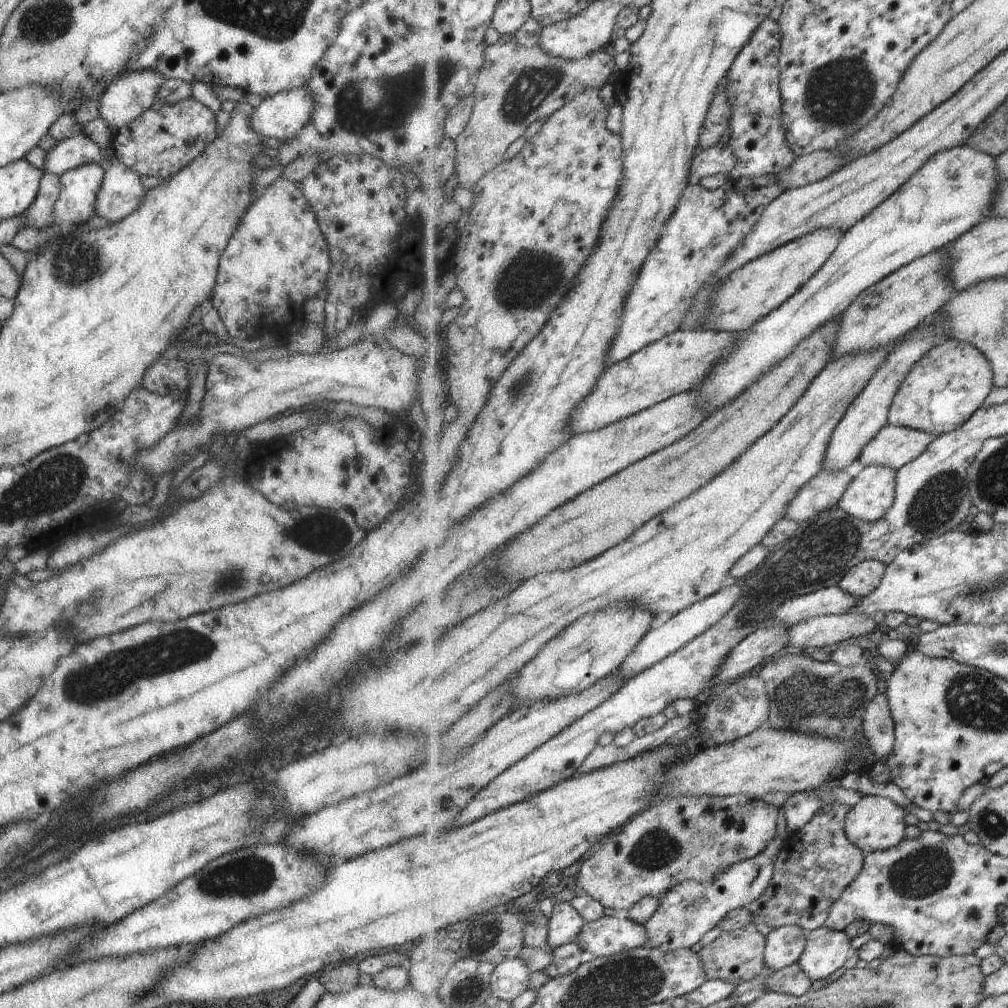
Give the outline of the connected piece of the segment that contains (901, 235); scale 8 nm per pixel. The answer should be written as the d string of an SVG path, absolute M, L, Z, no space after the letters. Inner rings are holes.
M969 145L938 152L891 198L846 231L840 240L840 246L833 251L828 262L804 287L801 287L800 291L797 291L796 295L748 331L737 333L738 343L730 355L719 363L714 373L697 388L704 392L710 416L717 409L731 403L737 396L744 394L757 379L764 378L767 371L771 371L781 360L787 359L796 350L796 346L811 336L813 331L823 327L831 319L843 315L865 289L881 282L906 264L951 245L972 228L991 218L1001 182L996 159L989 153L979 152Z

